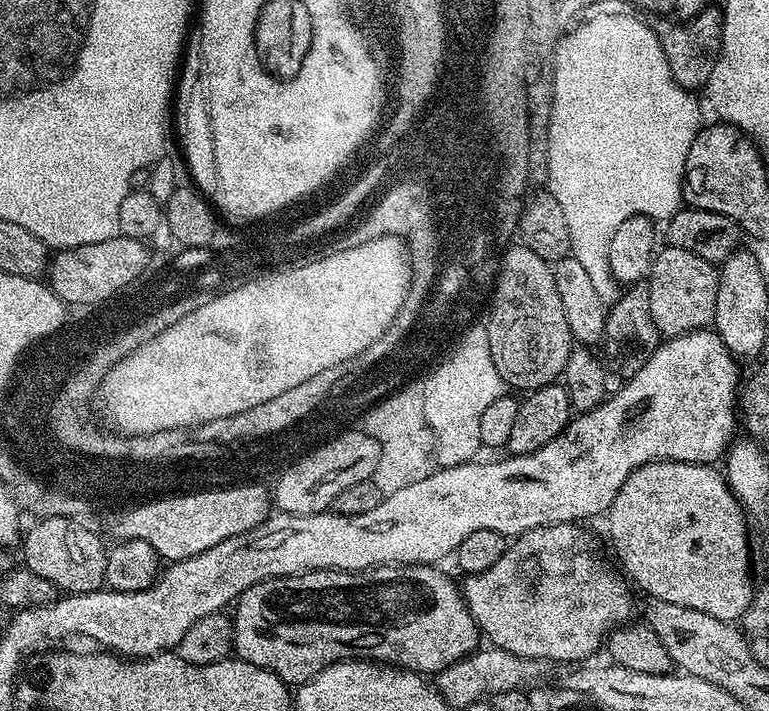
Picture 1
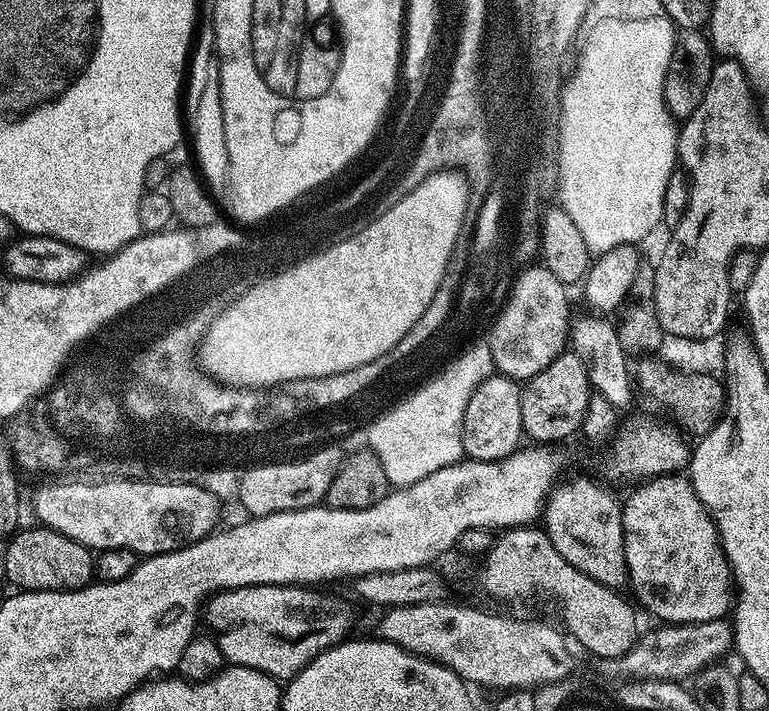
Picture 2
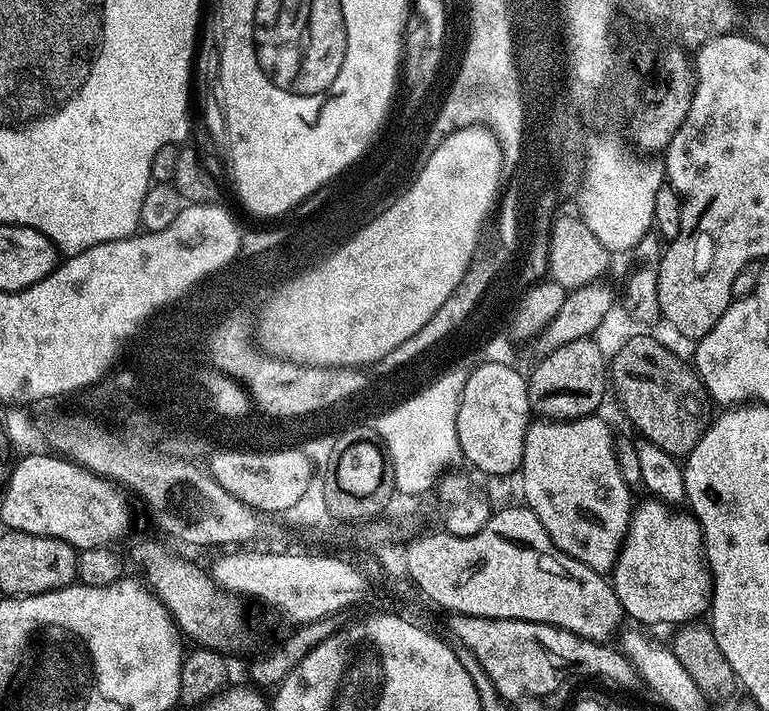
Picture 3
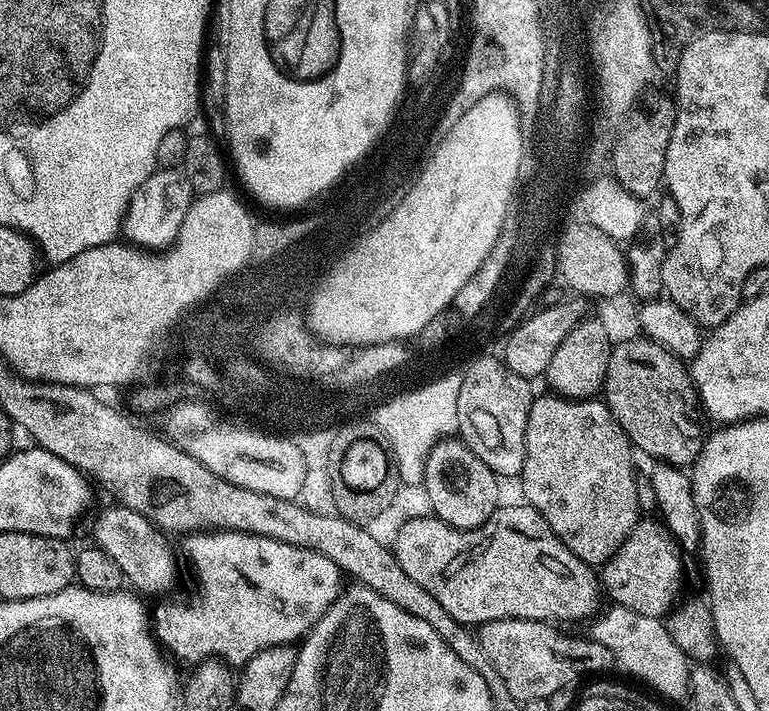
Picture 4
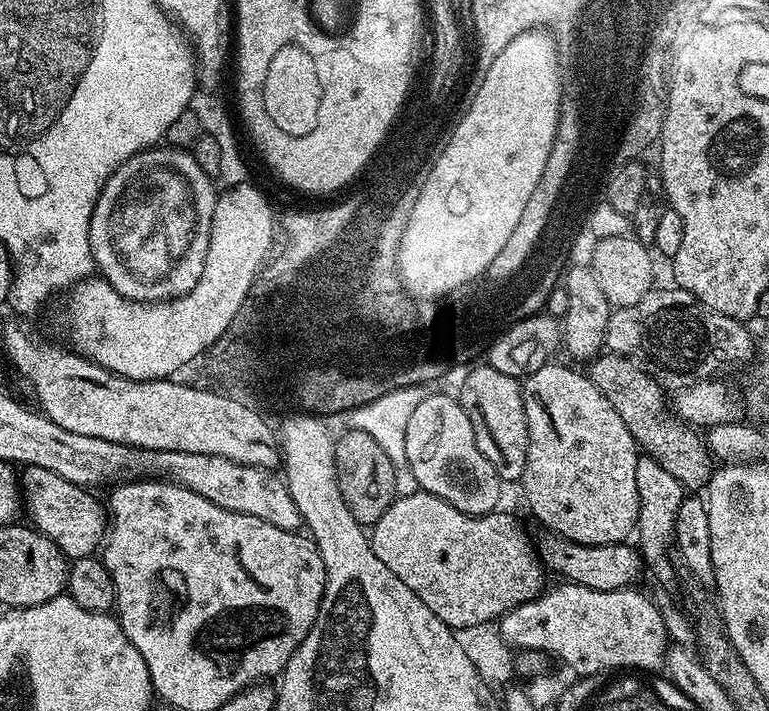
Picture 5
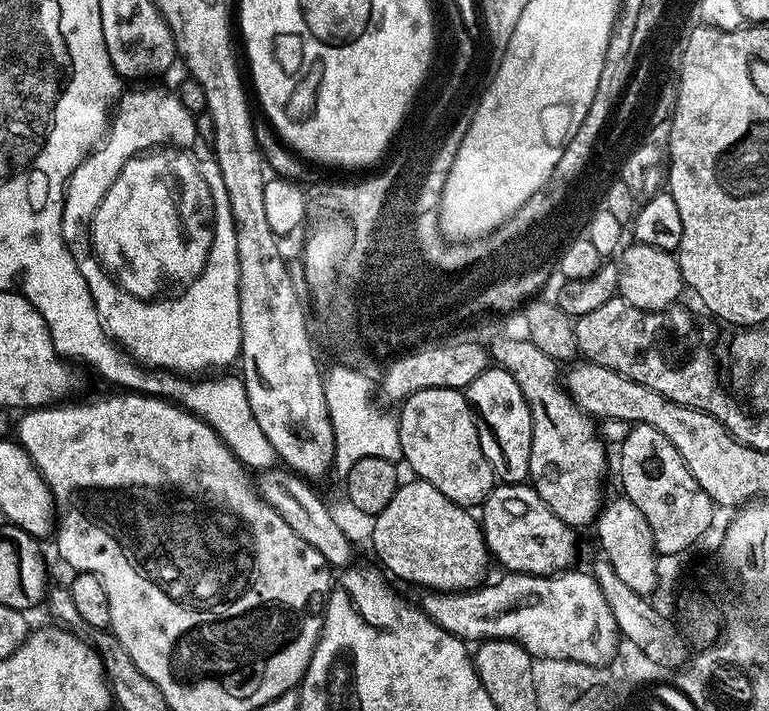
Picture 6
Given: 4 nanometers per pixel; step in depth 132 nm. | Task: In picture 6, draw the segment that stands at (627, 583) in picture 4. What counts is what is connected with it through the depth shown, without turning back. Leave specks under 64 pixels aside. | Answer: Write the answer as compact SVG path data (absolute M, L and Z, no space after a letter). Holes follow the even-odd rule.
M531 483L500 484L492 489L491 496L483 503L482 527L485 543L493 557L505 564L512 574L550 576L573 567L576 540L573 529L563 524L542 502Z

